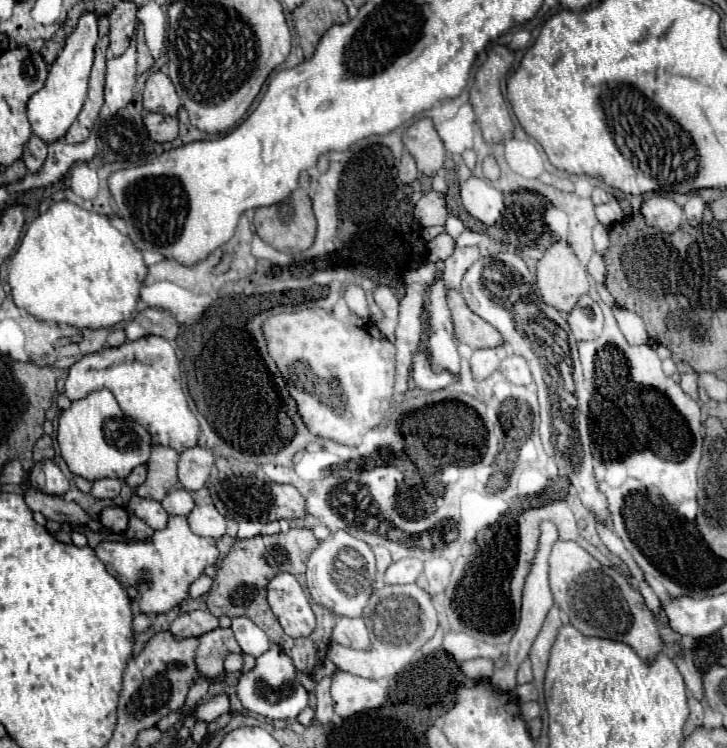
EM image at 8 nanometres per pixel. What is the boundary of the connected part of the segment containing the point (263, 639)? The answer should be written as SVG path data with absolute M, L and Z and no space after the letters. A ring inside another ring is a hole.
M235 617L231 629L233 629L235 639L239 641L243 653L247 653L247 655L259 657L259 653L265 653L271 647L271 643L269 643L267 635L263 633L263 629L259 629L247 617Z

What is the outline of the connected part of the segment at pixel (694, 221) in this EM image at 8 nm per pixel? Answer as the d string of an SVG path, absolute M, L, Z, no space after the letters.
M691 193L691 195L689 195L689 201L687 201L685 207L683 207L685 217L687 217L687 223L689 223L689 225L699 225L701 219L703 219L703 209L705 209L705 203L703 203L703 199L699 197L699 193Z

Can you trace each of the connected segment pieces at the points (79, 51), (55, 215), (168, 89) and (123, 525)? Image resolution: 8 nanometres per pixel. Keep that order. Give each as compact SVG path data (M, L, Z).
M85 13L79 19L79 25L67 37L63 51L59 53L57 61L51 65L45 87L29 99L27 117L29 117L31 129L45 143L55 143L63 139L67 129L83 109L83 103L87 99L87 81L93 65L93 49L97 43L97 19L99 17L95 13Z
M59 201L39 215L21 239L19 249L9 261L9 285L15 305L47 323L65 323L75 329L113 327L129 321L137 303L139 289L147 275L147 265L133 241L115 229L109 217L91 213L71 201Z
M155 71L145 81L143 89L143 107L153 113L175 117L179 111L179 97L171 79L163 71Z
M107 507L101 513L101 525L115 531L115 533L125 533L129 525L129 515L123 507Z

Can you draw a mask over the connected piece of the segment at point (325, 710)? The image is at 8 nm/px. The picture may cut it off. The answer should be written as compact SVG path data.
M323 677L317 683L315 695L317 695L317 707L315 707L315 721L319 725L327 725L333 719L333 703L331 703L331 695L329 695L329 687L331 687L331 677Z

